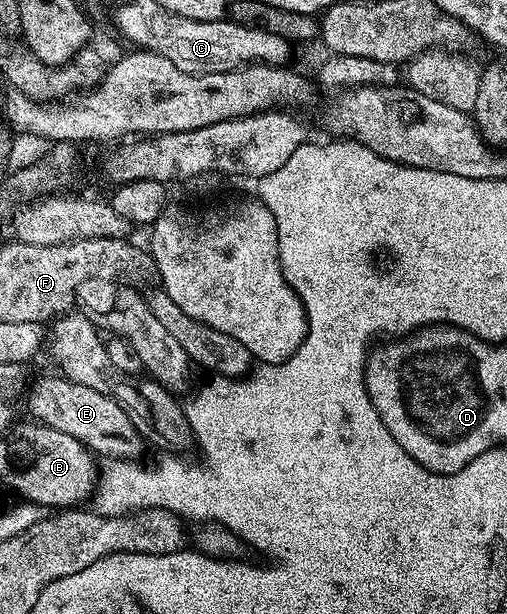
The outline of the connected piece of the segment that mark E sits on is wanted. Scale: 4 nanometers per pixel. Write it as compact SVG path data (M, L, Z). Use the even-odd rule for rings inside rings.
M62 375L54 376L45 378L40 385L32 384L26 390L27 409L38 424L73 435L73 439L103 459L129 461L138 456L135 441L140 440L139 433L113 399L101 395L101 391L93 391L93 387L81 387L81 383L73 383Z

